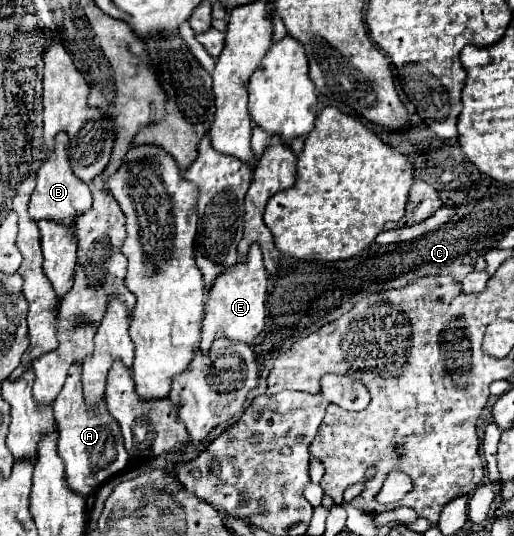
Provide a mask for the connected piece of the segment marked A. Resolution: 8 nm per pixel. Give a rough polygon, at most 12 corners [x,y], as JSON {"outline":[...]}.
{"outline":[[80,367],[52,403],[70,491],[88,497],[126,469],[104,401],[84,407]]}

